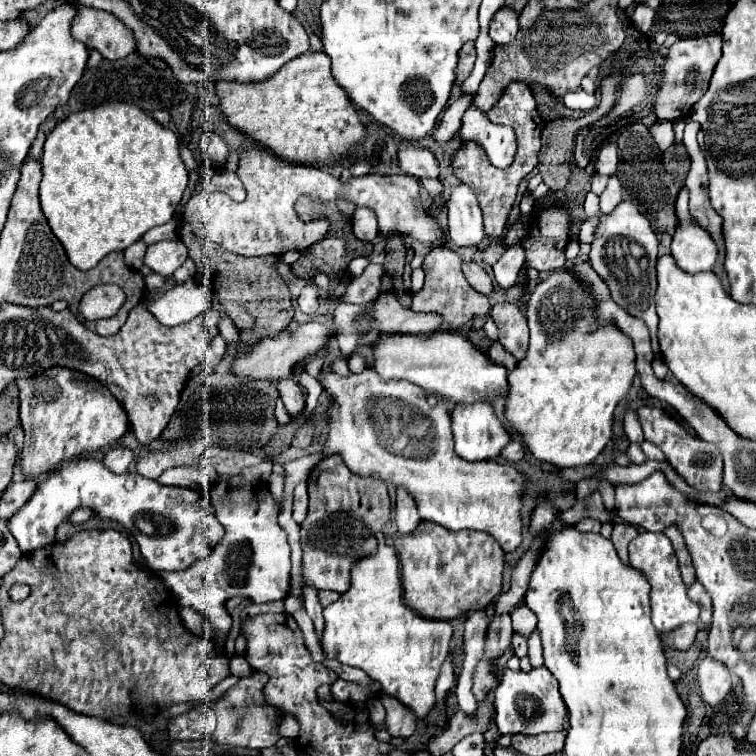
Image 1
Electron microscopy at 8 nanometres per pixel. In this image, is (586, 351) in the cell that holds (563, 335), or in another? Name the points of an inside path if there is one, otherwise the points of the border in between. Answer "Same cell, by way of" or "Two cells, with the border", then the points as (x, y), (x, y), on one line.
Same cell, by way of (579, 340)

